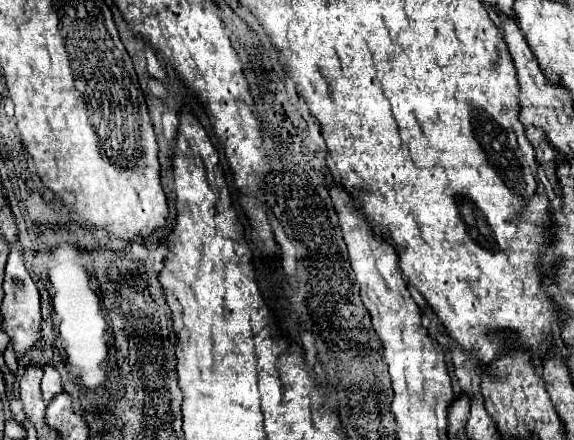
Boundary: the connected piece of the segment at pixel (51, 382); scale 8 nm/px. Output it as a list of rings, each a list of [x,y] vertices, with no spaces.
[[[47,367],[45,375],[41,379],[41,393],[45,399],[45,405],[61,391],[61,375],[57,373],[55,367]]]

